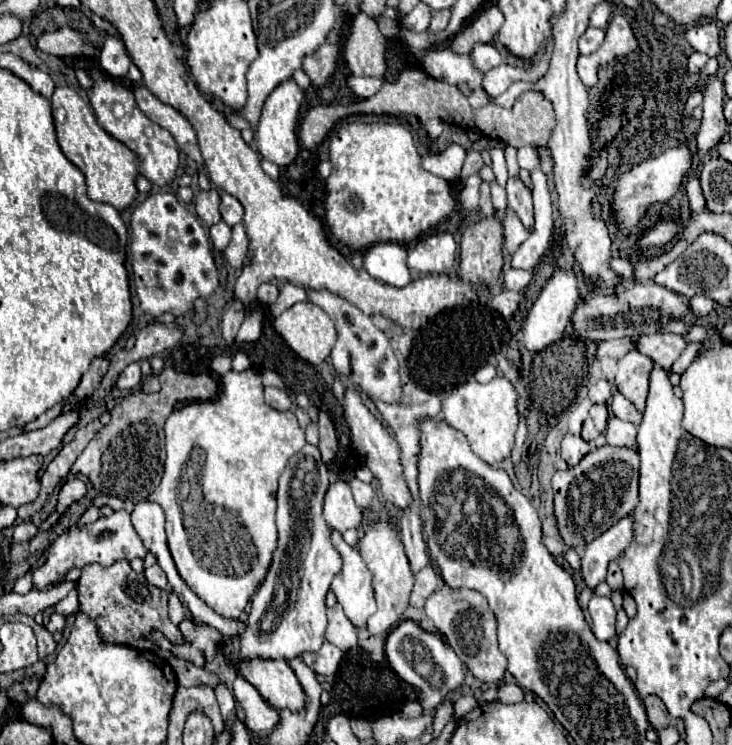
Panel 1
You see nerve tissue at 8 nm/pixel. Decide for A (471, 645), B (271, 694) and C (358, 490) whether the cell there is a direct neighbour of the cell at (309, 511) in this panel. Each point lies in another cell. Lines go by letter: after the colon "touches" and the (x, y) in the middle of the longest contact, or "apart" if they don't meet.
A: apart
B: touches (260, 658)
C: apart

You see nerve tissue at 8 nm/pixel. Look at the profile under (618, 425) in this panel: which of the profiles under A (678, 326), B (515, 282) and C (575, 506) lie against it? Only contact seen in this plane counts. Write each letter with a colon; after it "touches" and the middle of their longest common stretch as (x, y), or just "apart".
A: apart
B: apart
C: touches (622, 446)

